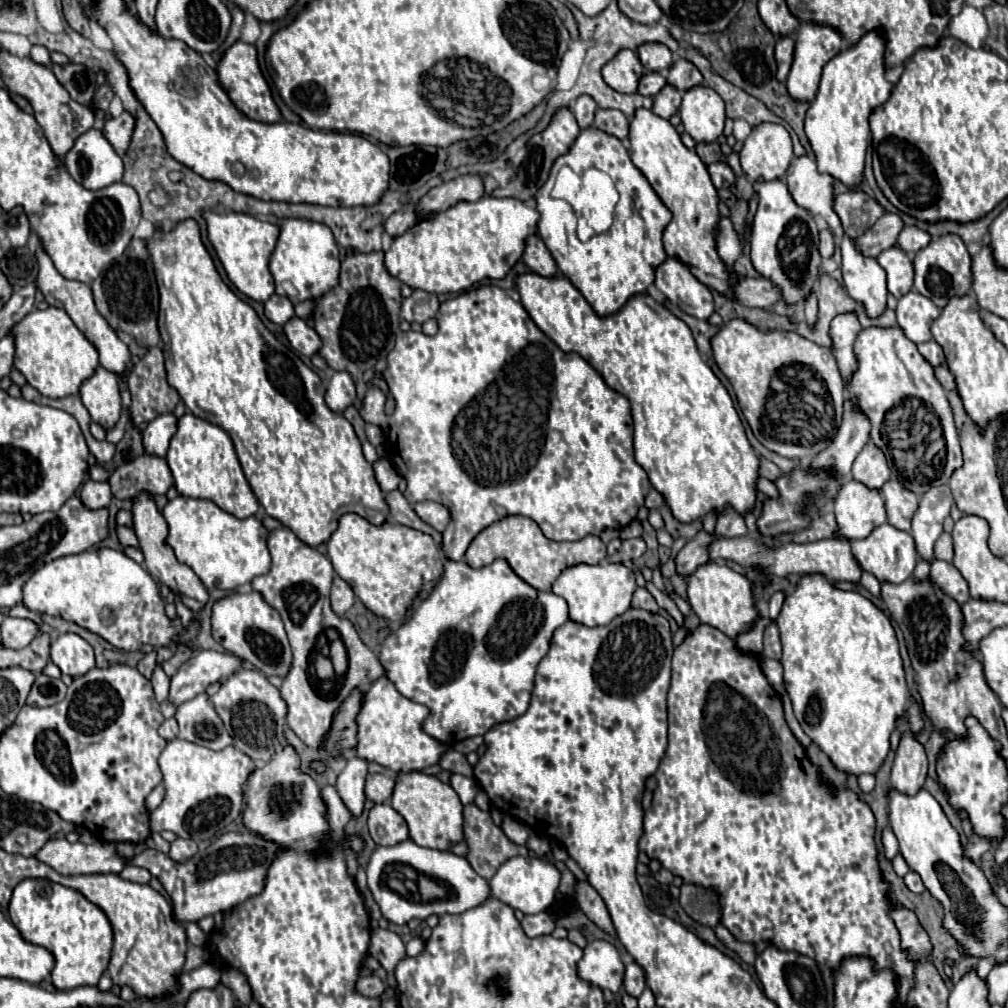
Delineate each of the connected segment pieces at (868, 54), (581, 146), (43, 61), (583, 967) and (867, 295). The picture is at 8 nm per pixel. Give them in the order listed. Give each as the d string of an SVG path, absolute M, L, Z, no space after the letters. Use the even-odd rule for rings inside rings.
M869 32L855 46L831 58L823 68L819 92L805 118L805 134L811 142L817 170L833 176L849 190L859 190L863 182L865 152L871 138L869 116L877 106L887 102L893 88L885 80L883 52L883 38L877 32Z
M591 126L589 130L581 130L571 150L557 158L557 162L553 164L551 176L537 192L535 200L537 212L541 216L539 236L555 258L559 272L571 280L571 284L585 296L585 300L599 316L615 314L633 296L647 294L647 288L655 282L655 270L667 260L661 236L673 216L661 202L661 198L653 192L647 178L635 168L629 152L619 138L613 138L597 130L595 126ZM561 166L569 166L573 170L587 170L595 166L599 170L605 170L605 174L615 180L621 198L615 208L615 224L603 236L593 236L589 242L581 242L577 238L571 206L563 200L551 198L551 186Z
M33 46L31 48L31 60L37 62L37 64L41 64L41 66L45 66L45 68L53 66L51 54L49 54L49 50L45 46Z
M605 940L589 942L583 950L583 958L577 964L581 978L599 986L601 990L617 992L623 984L625 966L617 948Z
M849 236L841 242L843 252L843 282L849 296L863 306L869 318L879 318L887 310L887 286L885 272L875 258L865 258L857 252Z

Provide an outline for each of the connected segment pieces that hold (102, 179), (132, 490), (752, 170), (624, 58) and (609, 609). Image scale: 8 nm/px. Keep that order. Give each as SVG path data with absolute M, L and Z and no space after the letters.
M99 128L81 134L63 160L73 180L89 190L121 182L123 176L123 162Z
M137 456L131 462L121 464L109 478L111 492L119 500L133 500L141 492L165 494L173 484L171 470L163 458L157 456Z
M759 124L747 136L739 160L751 182L783 178L793 158L789 132L781 124Z
M621 50L613 62L603 66L603 80L621 94L635 94L639 88L639 80L645 76L645 68L637 52Z
M595 564L595 566L573 566L561 572L553 584L553 594L565 598L569 606L569 620L593 626L607 626L613 618L621 616L631 606L631 596L635 592L635 574L623 564Z

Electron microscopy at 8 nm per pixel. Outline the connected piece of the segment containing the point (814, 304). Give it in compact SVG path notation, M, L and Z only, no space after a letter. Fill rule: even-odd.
M811 290L809 294L807 294L807 298L805 298L805 316L806 323L808 326L813 326L813 322L815 322L815 316L818 315L818 302L817 296L815 296L815 290Z

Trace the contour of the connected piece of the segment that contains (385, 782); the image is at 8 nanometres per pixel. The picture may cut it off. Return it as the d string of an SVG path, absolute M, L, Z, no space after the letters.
M369 774L367 784L365 784L365 794L369 800L375 804L381 804L393 796L395 788L395 778L385 776L385 774Z

